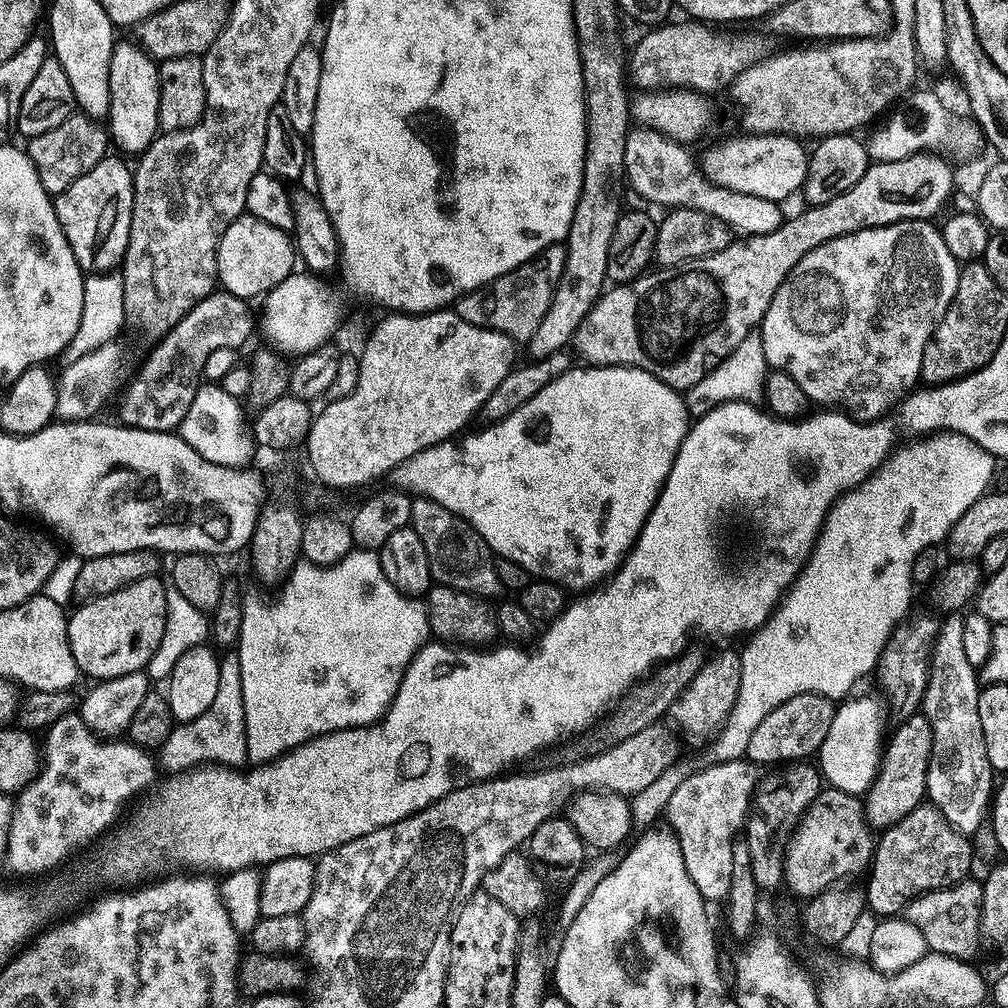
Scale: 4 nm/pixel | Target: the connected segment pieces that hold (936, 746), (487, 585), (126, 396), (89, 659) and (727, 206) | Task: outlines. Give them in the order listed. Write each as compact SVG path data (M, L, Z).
M952 614L947 619L941 623L940 634L932 648L932 659L927 665L928 685L924 688L922 713L933 728L926 796L944 815L946 822L950 822L955 832L972 838L983 824L985 827L990 812L989 797L980 796L984 788L984 775L990 772L986 738L982 738L982 721L978 718L978 694L982 684L978 679L978 669L970 666L964 653L964 616Z
M416 496L412 501L411 528L422 538L426 546L426 558L430 562L430 574L436 584L445 584L454 590L468 592L471 596L492 598L501 591L500 579L496 573L497 557L492 547L475 532L467 520L446 510L428 496Z
M223 290L211 292L202 302L198 302L167 332L159 337L156 349L148 356L148 361L125 383L119 393L121 425L130 428L141 428L151 432L172 432L179 429L181 422L190 410L190 402L194 402L194 394L202 383L206 358L214 354L214 350L227 348L243 349L242 346L252 336L252 312L249 301Z
M159 575L142 578L122 590L114 590L114 594L81 603L80 609L68 616L68 645L85 677L93 676L91 679L99 682L147 669L150 658L154 650L158 650L158 642L162 642L162 634L166 630L166 584L160 579Z
M647 126L631 127L624 151L624 174L628 186L644 200L665 208L702 210L743 235L760 235L776 230L783 223L781 205L774 200L742 194L709 182L685 145Z

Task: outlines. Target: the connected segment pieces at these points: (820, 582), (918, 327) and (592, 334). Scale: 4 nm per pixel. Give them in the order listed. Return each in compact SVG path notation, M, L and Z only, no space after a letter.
M949 431L928 434L923 438L913 440L916 441L913 444L906 445L905 448L897 447L867 480L864 480L857 488L853 488L851 492L844 493L837 500L835 506L828 512L827 519L824 520L824 530L820 533L819 539L816 540L815 551L809 557L808 563L805 564L803 571L800 572L795 584L788 590L776 611L773 612L771 619L759 631L753 633L747 639L746 643L748 645L742 648L740 652L742 686L738 688L738 698L732 707L732 712L729 714L727 722L720 732L716 734L710 746L713 748L711 759L715 763L721 764L722 762L730 762L731 760L745 759L748 755L750 737L754 735L754 730L760 725L762 718L766 718L766 714L770 714L770 710L782 706L782 702L786 702L798 694L806 694L807 692L824 696L833 702L840 702L851 693L848 691L867 672L869 674L875 673L876 666L880 663L880 655L886 646L886 642L890 638L890 634L900 625L900 621L909 615L910 609L913 607L911 604L912 591L914 591L912 582L914 558L918 558L918 553L921 550L926 550L926 546L947 541L948 534L958 522L958 518L962 518L962 514L966 514L966 510L970 510L970 506L974 506L974 502L978 502L981 496L989 491L990 485L993 483L993 476L998 467L998 460L997 457L990 455L982 446L978 446L976 441L966 438L957 432Z
M899 220L896 224L887 224L881 228L867 228L858 230L854 234L839 236L833 240L826 241L822 246L810 250L794 266L794 270L782 282L782 286L774 294L770 306L766 310L764 320L760 323L758 335L764 353L768 359L769 369L785 372L806 390L809 401L818 403L820 406L847 406L855 412L857 417L865 421L875 420L883 417L888 407L895 405L905 394L913 391L920 380L923 355L926 354L926 346L932 340L934 330L942 322L954 294L958 290L958 278L960 277L961 265L946 250L946 242L939 227L935 223L926 220Z
M620 282L617 283L615 286L609 287L607 291L605 291L603 295L601 295L600 299L597 300L596 305L594 305L593 308L590 309L590 311L588 312L588 316L583 322L581 322L580 329L576 331L576 335L574 337L575 351L578 353L578 356L578 351L580 351L580 356L582 359L584 359L581 361L587 362L589 365L592 366L623 366L625 368L641 368L643 372L648 372L652 368L652 366L650 366L650 362L648 362L648 358L646 358L646 356L642 354L642 350L640 350L640 346L638 346L638 340L636 340L636 336L634 336L634 330L636 330L636 304L634 304L635 292L635 287L633 287L631 283Z

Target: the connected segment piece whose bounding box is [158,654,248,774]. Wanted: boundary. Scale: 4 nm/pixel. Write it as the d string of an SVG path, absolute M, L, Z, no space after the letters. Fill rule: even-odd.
M228 654L220 660L218 670L218 691L214 702L206 712L199 714L192 721L177 723L173 727L170 738L158 750L161 765L169 768L169 773L179 774L201 766L223 766L239 769L240 763L248 760L246 750L246 714L242 706L242 670L240 658L236 654Z

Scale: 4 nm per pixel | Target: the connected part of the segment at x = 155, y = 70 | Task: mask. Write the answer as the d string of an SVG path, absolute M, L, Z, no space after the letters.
M117 43L112 49L110 58L110 106L106 117L106 128L110 133L110 140L113 145L121 148L119 151L136 152L143 154L152 141L158 135L160 128L160 119L158 118L158 98L160 97L160 69L157 61L152 59L138 43L130 44Z

